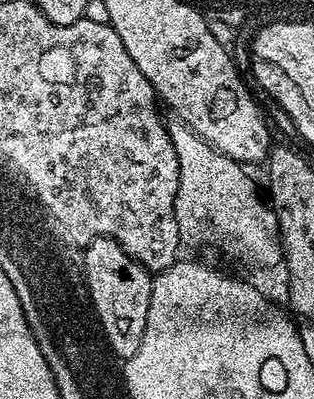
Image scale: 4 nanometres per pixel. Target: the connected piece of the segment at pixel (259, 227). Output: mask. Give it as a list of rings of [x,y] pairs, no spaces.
[[[180,122],[172,123],[169,129],[172,145],[179,158],[180,184],[176,194],[176,222],[182,241],[189,245],[221,240],[261,268],[280,267],[284,261],[284,248],[281,245],[277,211],[264,198],[262,191],[260,194],[244,165],[216,151]]]

